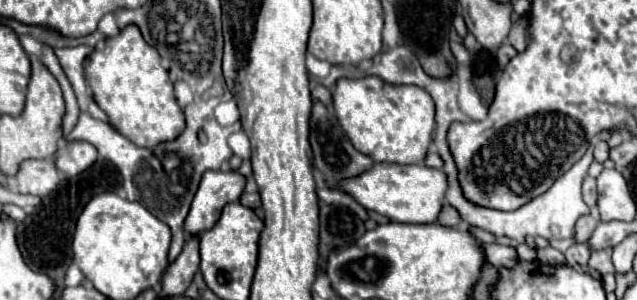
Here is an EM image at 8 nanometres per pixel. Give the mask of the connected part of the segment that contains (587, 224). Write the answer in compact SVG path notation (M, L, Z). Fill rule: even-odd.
M591 214L581 216L581 218L577 220L577 224L575 224L575 240L577 240L577 242L589 240L591 234L593 234L593 230L597 228L597 224L599 224L599 222L597 222Z

